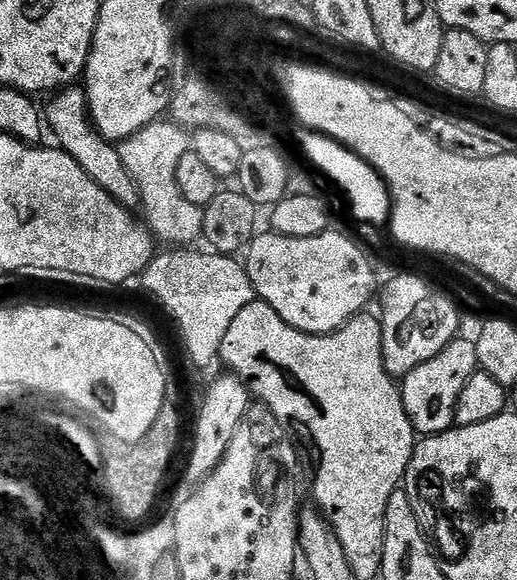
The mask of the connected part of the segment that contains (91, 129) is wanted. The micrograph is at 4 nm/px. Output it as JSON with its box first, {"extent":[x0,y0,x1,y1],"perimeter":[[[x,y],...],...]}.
{"extent":[44,85,139,209],"perimeter":[[[71,85],[63,87],[61,91],[53,96],[54,99],[44,107],[44,123],[52,134],[58,138],[57,146],[70,154],[72,161],[114,198],[121,207],[131,209],[139,206],[138,190],[136,181],[128,174],[128,169],[124,169],[124,161],[120,161],[118,147],[109,139],[105,139],[102,134],[90,122],[90,106],[86,100],[86,88],[82,85]]]}

